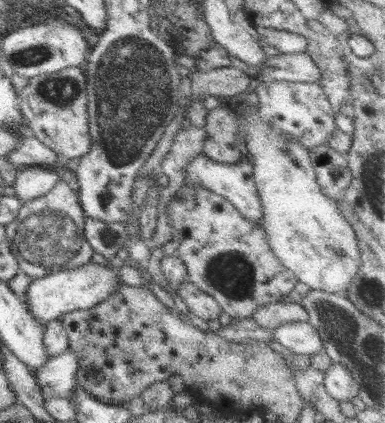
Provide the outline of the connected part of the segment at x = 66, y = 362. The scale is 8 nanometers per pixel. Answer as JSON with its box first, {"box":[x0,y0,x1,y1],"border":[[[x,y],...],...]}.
{"box":[33,349,77,400],"border":[[[68,349],[63,355],[48,358],[45,365],[36,369],[33,377],[44,400],[68,398],[77,387],[77,372],[77,356]]]}

